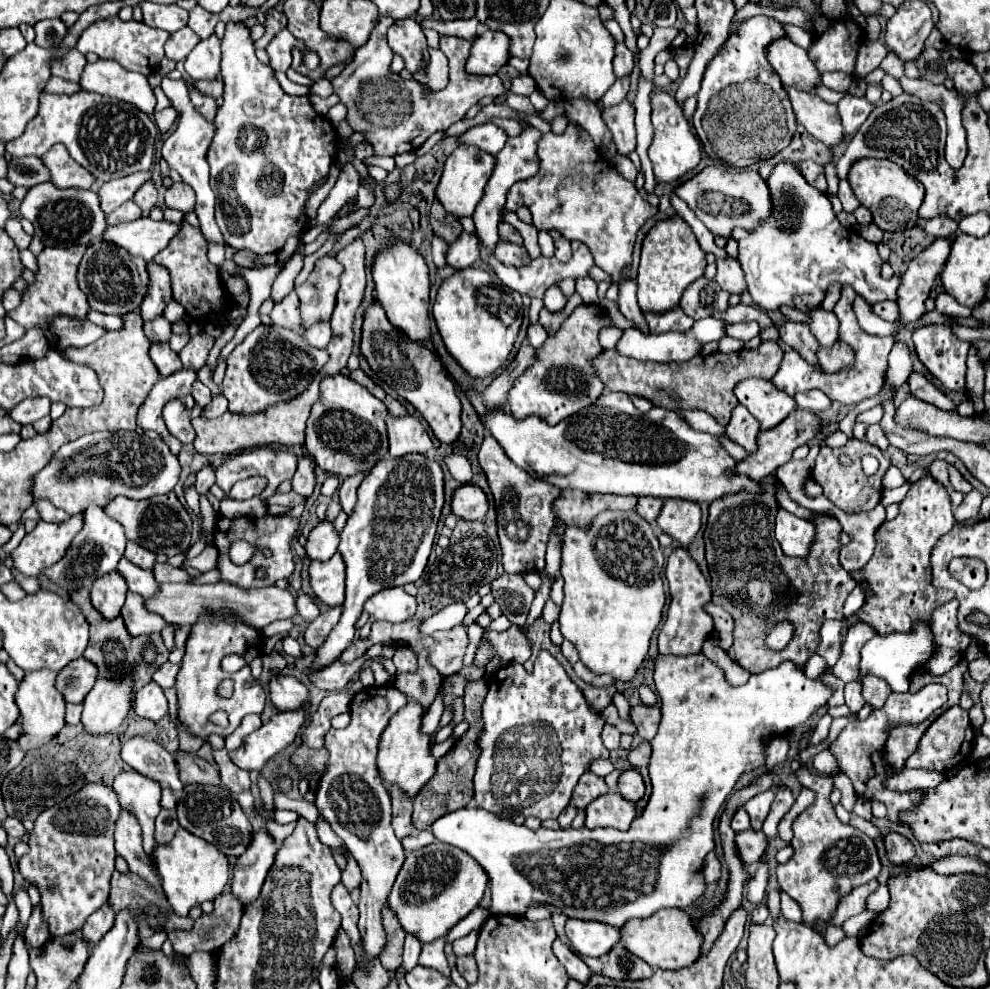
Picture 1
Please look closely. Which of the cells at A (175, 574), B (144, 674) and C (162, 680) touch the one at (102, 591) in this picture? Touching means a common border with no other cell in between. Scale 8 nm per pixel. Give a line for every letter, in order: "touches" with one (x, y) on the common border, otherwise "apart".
A: apart
B: touches (97, 609)
C: apart

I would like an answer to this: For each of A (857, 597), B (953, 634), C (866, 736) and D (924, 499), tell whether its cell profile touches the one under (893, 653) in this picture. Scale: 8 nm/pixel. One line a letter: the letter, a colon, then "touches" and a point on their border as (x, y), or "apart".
A: apart
B: touches (934, 642)
C: touches (900, 692)
D: touches (901, 630)

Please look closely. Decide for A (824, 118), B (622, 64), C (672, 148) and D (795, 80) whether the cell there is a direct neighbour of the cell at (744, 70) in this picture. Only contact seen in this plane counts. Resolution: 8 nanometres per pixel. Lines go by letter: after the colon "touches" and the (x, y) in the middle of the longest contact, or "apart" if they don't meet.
A: touches (791, 106)
B: apart
C: touches (696, 136)
D: touches (771, 63)

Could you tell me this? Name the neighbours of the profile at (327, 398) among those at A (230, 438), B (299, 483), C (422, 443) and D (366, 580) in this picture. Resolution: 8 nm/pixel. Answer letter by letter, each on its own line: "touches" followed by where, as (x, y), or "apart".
A: touches (309, 413)
B: touches (313, 458)
C: touches (386, 435)
D: touches (376, 463)

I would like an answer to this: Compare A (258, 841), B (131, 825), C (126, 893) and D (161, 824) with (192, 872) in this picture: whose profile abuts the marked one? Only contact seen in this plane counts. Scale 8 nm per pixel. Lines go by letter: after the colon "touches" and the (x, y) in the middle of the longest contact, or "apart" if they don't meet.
A: touches (230, 869)
B: touches (159, 878)
C: touches (170, 903)
D: touches (171, 840)

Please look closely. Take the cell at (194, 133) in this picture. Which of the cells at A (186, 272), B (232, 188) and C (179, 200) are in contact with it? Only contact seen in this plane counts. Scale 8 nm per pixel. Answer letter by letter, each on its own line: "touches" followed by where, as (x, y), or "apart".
A: touches (202, 233)
B: touches (211, 186)
C: touches (193, 191)

